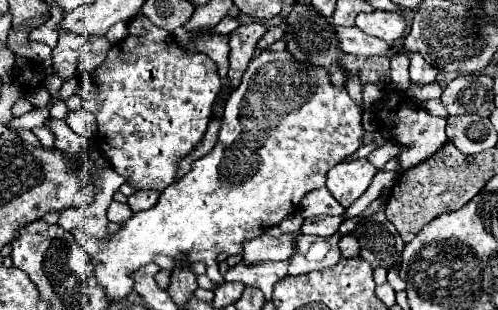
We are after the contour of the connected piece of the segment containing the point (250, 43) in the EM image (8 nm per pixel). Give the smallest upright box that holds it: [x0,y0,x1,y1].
[217,22,267,102]

